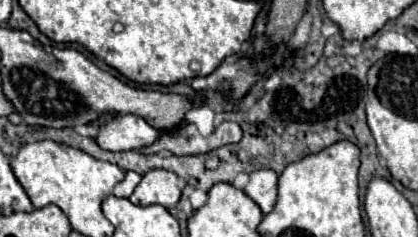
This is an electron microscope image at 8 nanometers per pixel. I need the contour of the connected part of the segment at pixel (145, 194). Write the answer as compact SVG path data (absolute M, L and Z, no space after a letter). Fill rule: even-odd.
M151 169L129 197L135 205L163 205L171 209L181 199L181 187L175 173L167 169Z

